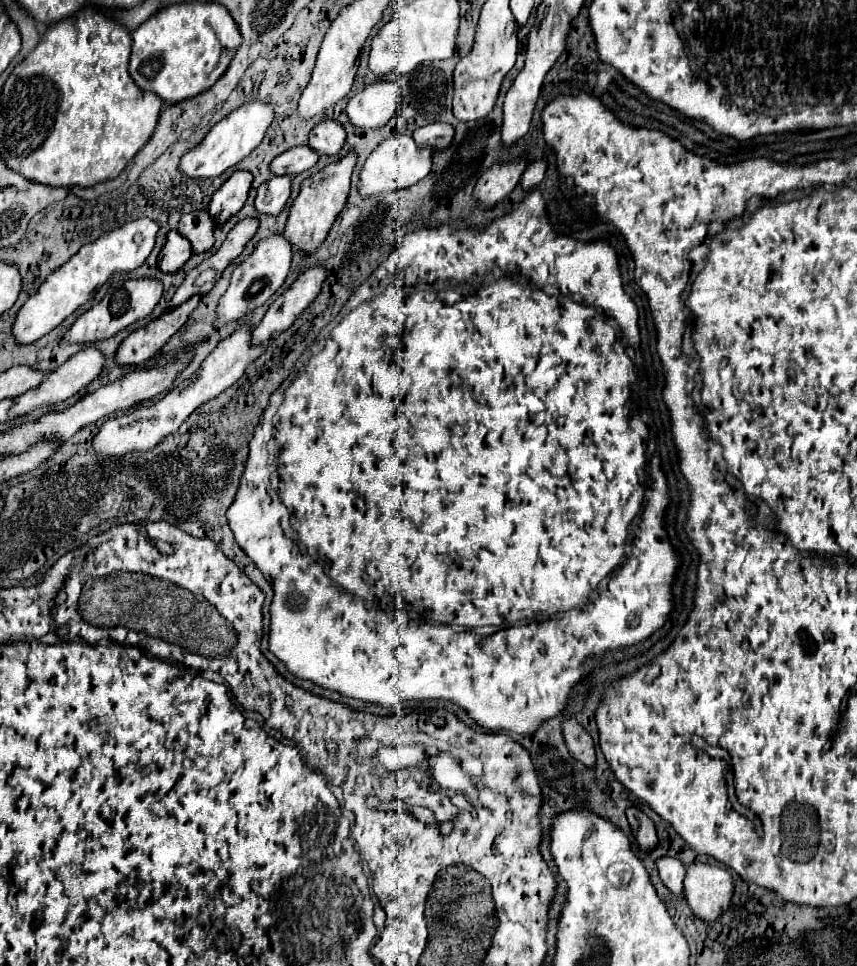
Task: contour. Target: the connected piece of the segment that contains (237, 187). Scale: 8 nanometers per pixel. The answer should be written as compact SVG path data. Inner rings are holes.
M235 171L213 195L209 203L209 213L217 225L223 225L231 215L235 215L247 201L253 175L249 171Z

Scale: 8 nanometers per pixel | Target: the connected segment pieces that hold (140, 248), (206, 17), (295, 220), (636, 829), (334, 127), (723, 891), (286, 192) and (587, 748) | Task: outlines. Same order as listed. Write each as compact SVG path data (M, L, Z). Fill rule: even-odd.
M143 217L125 223L123 227L117 227L109 233L103 233L99 239L95 239L91 245L83 245L77 255L73 255L65 265L55 269L33 293L23 307L19 309L15 323L13 323L13 337L19 341L19 345L27 345L37 341L39 337L53 331L57 325L61 325L77 307L87 303L93 293L115 273L115 271L133 271L139 265L145 263L149 253L155 245L157 235L157 223Z
M175 3L133 31L133 51L129 59L129 75L141 91L155 93L165 103L191 99L217 83L233 61L241 35L229 11L219 3Z
M349 151L345 157L329 163L327 167L323 167L321 171L313 173L309 179L303 181L301 193L291 205L289 221L287 221L285 231L283 231L287 235L287 239L293 243L293 249L315 251L325 241L333 221L337 219L337 215L341 213L341 209L343 209L343 205L347 201L355 161L357 161L357 153Z
M631 807L627 809L627 819L631 823L631 831L639 843L639 849L643 853L649 853L657 847L659 843L659 837L657 837L657 829L655 829L655 823L637 807Z
M323 119L309 133L309 145L321 155L337 155L345 143L345 129L335 119Z
M693 863L685 875L685 899L693 913L703 921L717 921L729 909L733 897L733 879L727 869Z
M271 175L265 183L259 185L255 207L259 213L277 215L285 207L289 195L291 195L291 177Z
M571 717L563 723L563 733L565 733L565 743L575 759L579 759L587 767L595 767L595 743L591 735Z

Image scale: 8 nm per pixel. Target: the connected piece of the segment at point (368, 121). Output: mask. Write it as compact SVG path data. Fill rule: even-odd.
M383 79L369 83L349 99L347 115L357 127L377 129L393 117L399 103L399 95L401 91L397 81Z

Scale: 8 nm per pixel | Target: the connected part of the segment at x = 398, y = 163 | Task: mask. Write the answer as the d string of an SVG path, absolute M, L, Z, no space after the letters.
M391 135L385 139L379 147L373 149L373 153L367 157L363 169L361 169L361 189L359 193L363 197L387 193L393 189L405 189L421 181L431 171L433 149L431 147L419 147L411 135Z

